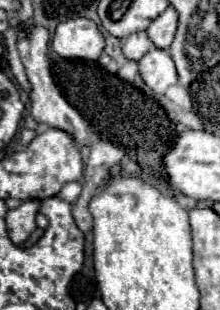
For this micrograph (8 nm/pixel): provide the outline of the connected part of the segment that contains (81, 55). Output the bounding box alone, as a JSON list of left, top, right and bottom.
[53,17,105,61]

